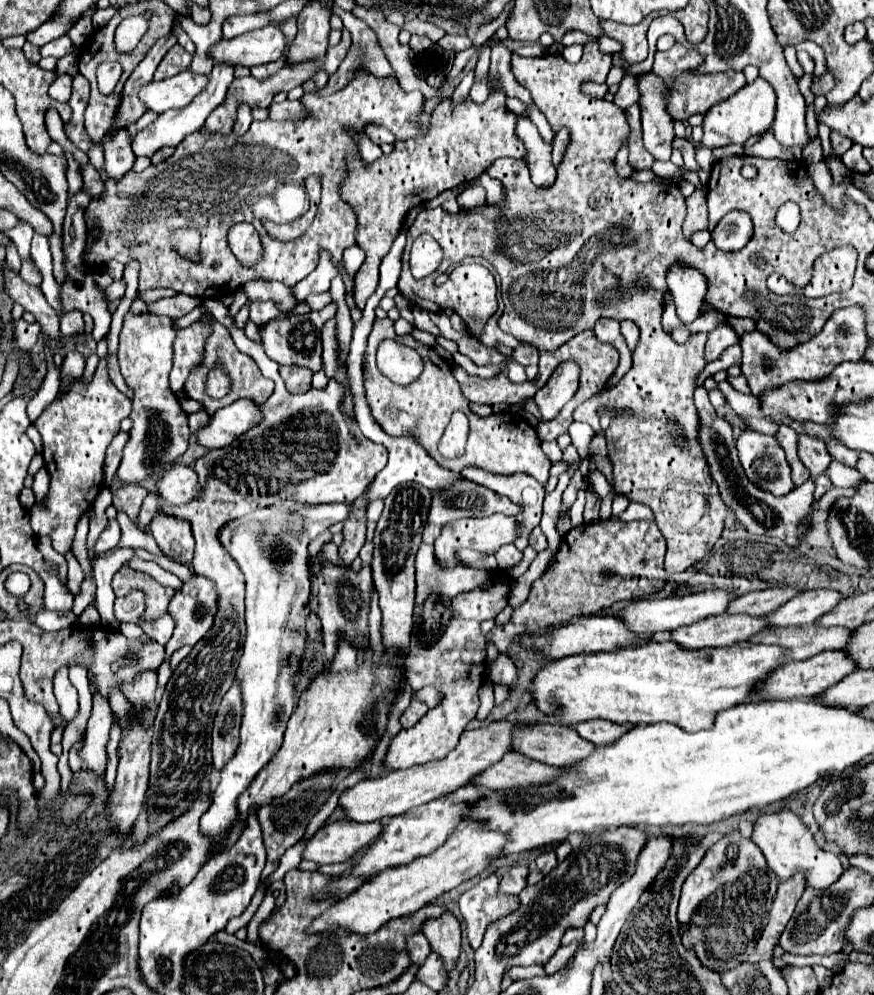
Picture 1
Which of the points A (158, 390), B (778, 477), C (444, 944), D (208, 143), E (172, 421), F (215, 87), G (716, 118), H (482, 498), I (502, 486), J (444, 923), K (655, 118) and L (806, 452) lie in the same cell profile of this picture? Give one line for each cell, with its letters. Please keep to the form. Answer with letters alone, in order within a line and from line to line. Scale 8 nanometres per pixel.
A E
B
C J
D
F
G
H
I
K
L

